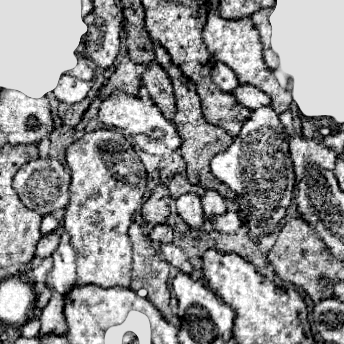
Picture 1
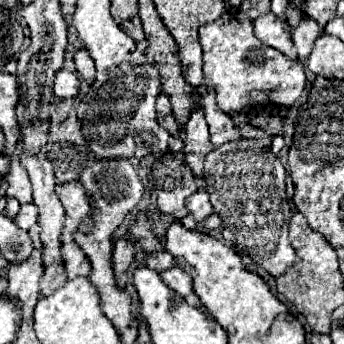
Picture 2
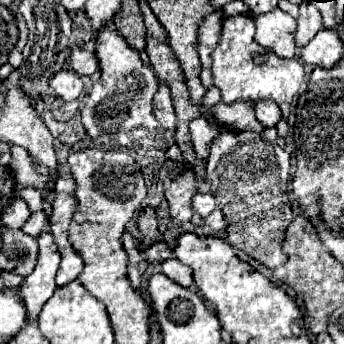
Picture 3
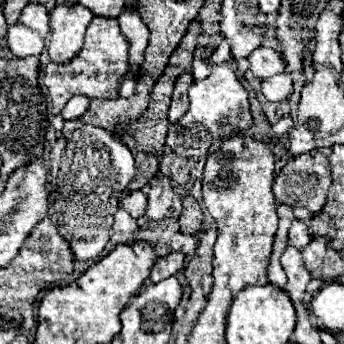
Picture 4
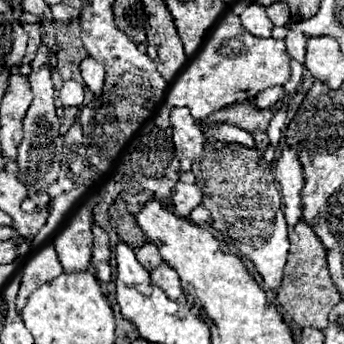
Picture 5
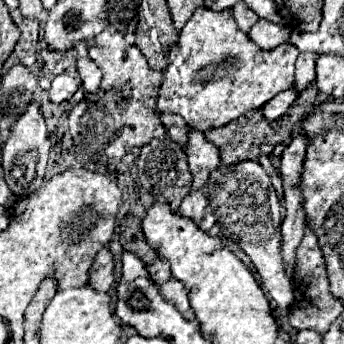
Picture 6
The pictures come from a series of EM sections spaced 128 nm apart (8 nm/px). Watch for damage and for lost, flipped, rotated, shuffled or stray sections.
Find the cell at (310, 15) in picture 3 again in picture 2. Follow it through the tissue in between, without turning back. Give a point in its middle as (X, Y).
(304, 35)

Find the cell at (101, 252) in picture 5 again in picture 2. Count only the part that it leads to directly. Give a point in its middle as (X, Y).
(124, 253)

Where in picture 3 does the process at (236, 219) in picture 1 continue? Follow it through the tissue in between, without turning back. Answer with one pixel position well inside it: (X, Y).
(216, 221)

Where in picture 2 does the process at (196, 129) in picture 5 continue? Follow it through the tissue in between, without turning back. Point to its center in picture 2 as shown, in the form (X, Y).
(198, 141)

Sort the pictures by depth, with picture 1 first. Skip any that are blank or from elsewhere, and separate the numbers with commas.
1, 4, 3, 2, 5, 6

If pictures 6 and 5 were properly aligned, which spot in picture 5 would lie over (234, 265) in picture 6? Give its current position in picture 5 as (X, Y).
(227, 258)

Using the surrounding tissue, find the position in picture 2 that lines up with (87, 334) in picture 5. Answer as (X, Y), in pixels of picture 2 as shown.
(93, 340)

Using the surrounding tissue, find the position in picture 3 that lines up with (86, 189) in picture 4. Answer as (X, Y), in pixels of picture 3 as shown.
(257, 189)

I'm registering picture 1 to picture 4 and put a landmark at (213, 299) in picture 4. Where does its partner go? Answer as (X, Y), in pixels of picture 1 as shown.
(130, 299)

